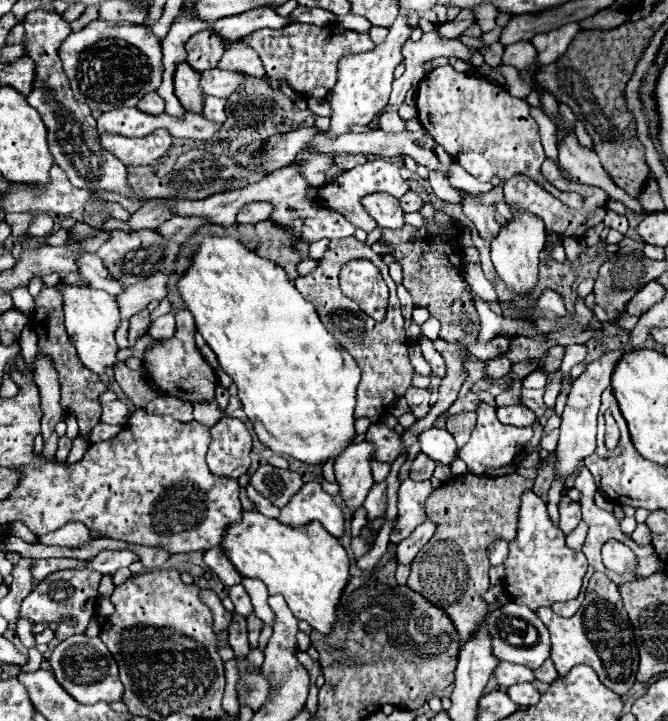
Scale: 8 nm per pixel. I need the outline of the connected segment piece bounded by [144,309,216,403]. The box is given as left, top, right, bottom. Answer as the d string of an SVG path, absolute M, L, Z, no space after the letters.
M188 309L176 313L176 327L178 329L172 339L158 341L152 349L146 351L144 365L148 367L148 379L158 391L162 391L170 397L190 401L190 403L210 401L210 399L214 399L216 375L214 375L212 367L204 361L204 357L200 355L200 351L194 343L196 327L194 327L194 317Z

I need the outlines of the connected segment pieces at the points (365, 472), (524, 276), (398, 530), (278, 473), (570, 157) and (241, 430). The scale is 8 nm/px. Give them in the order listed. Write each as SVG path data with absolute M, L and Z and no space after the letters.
M368 441L350 445L334 463L336 481L340 483L340 497L356 511L362 507L370 487L374 485L370 461L374 459L374 445Z
M512 211L512 217L514 219L492 241L492 263L498 277L514 295L528 295L538 283L538 255L546 243L544 223L538 217L520 211L518 213Z
M406 479L398 489L398 517L390 535L392 543L404 541L420 523L426 521L426 499L432 493L430 481Z
M262 465L250 479L250 485L278 509L288 505L288 499L300 491L302 483L304 481L298 473L292 473L288 469L274 469L272 465Z
M574 133L568 135L568 139L564 139L564 143L560 143L560 147L558 147L558 159L560 159L560 165L572 175L572 181L604 189L608 193L608 199L624 203L624 207L630 209L636 215L646 215L648 213L638 203L638 199L630 197L624 189L620 189L620 187L614 185L614 181L610 179L610 175L600 165L598 155L594 151L590 151L590 149L584 149L578 143L578 139L576 139Z
M222 417L212 429L212 443L206 463L214 475L240 479L250 469L252 437L244 423L234 417Z

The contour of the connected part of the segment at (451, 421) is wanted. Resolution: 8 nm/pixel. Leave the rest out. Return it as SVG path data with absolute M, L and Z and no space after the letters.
M466 411L450 415L446 421L446 429L454 435L458 447L462 447L470 439L474 425L476 425L476 413L466 413Z

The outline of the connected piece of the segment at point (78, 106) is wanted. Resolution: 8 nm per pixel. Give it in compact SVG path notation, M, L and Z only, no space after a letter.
M32 11L24 19L26 35L24 45L28 55L36 61L36 81L34 89L28 95L28 103L38 109L46 127L48 127L48 143L50 151L56 159L56 165L68 175L74 187L84 187L90 191L112 191L134 197L132 187L126 185L126 167L112 153L104 151L100 139L96 135L96 119L90 115L90 107L74 99L72 89L68 85L68 77L64 75L58 49L60 43L70 35L70 23L62 19L56 11Z

